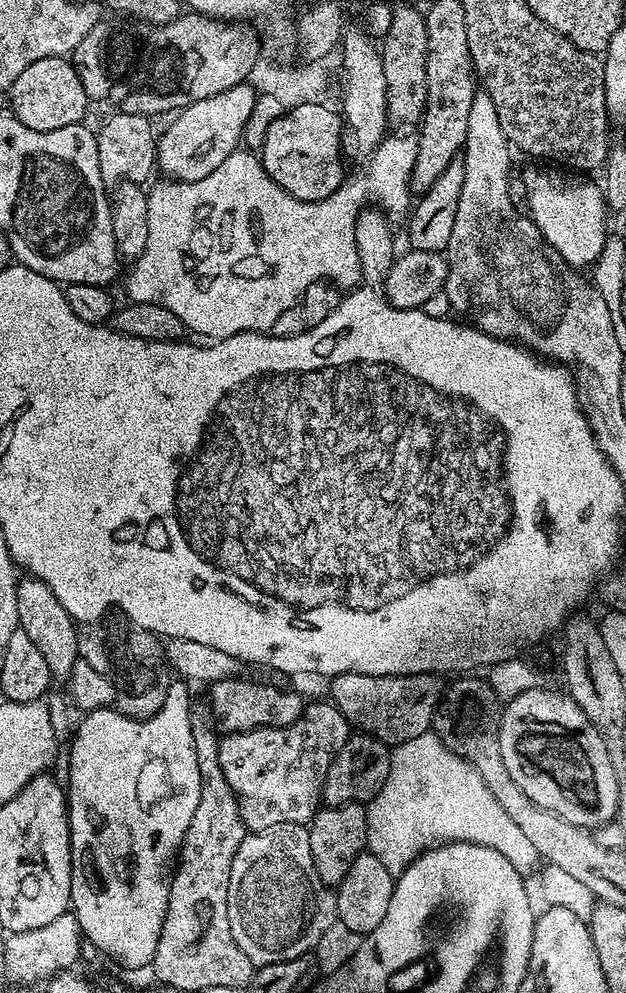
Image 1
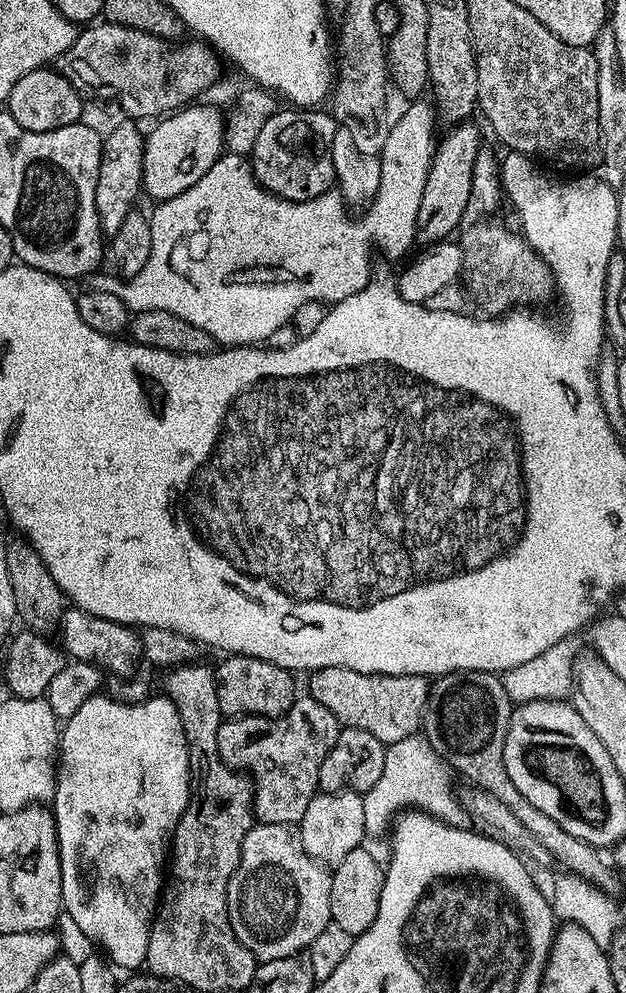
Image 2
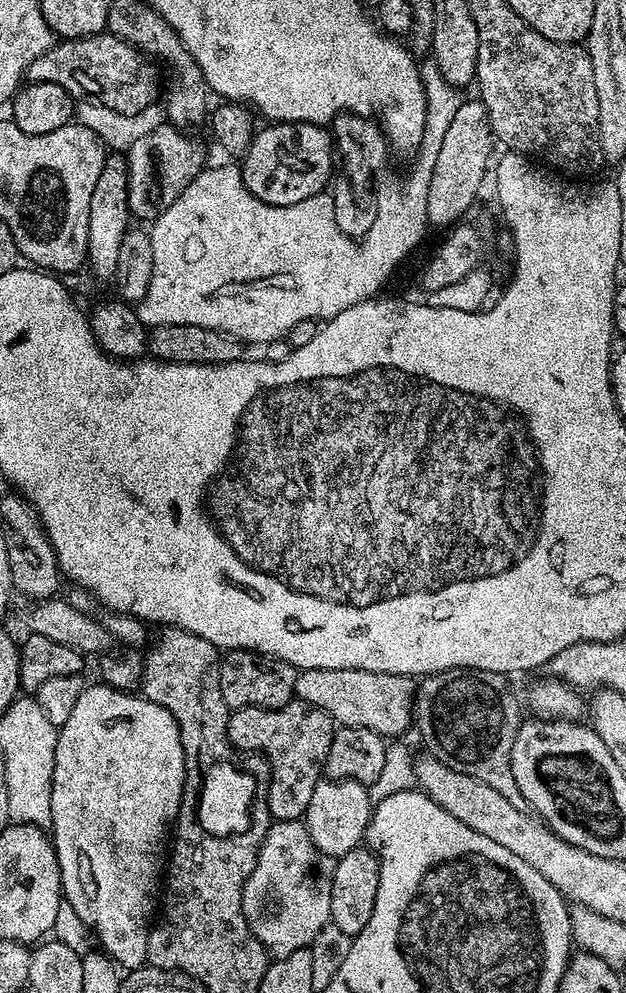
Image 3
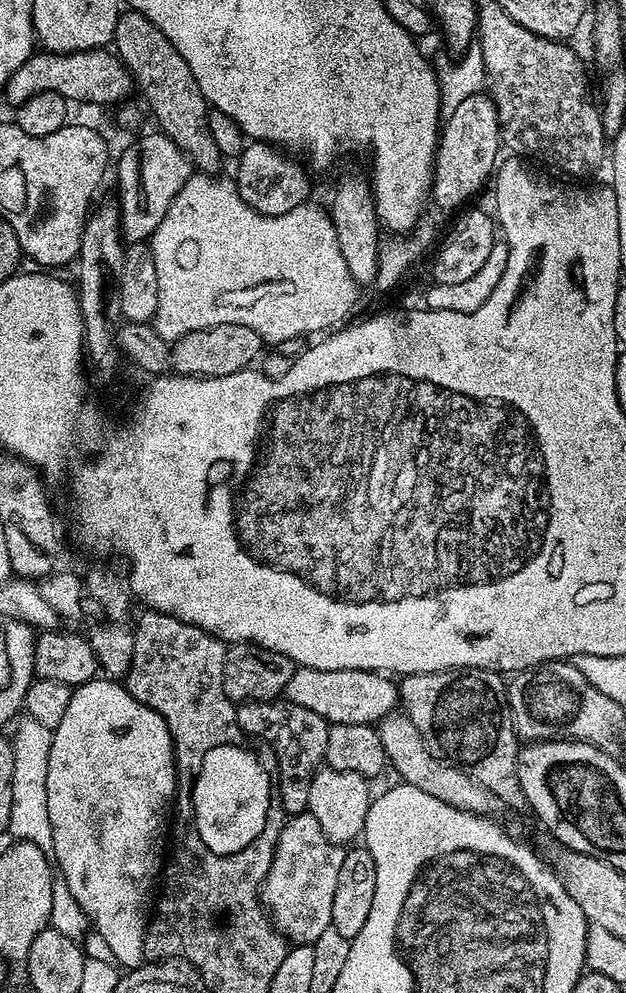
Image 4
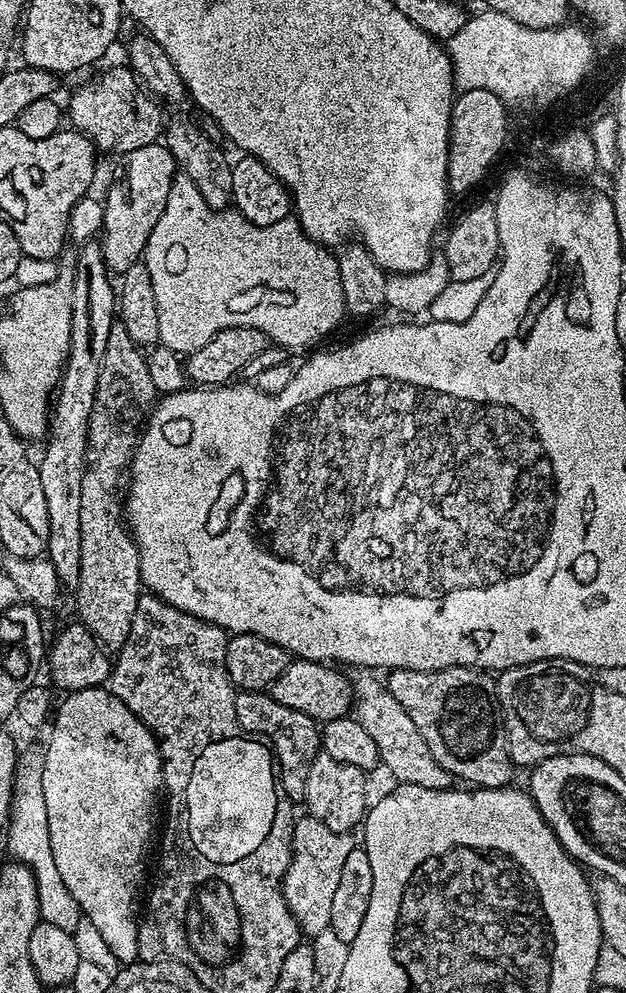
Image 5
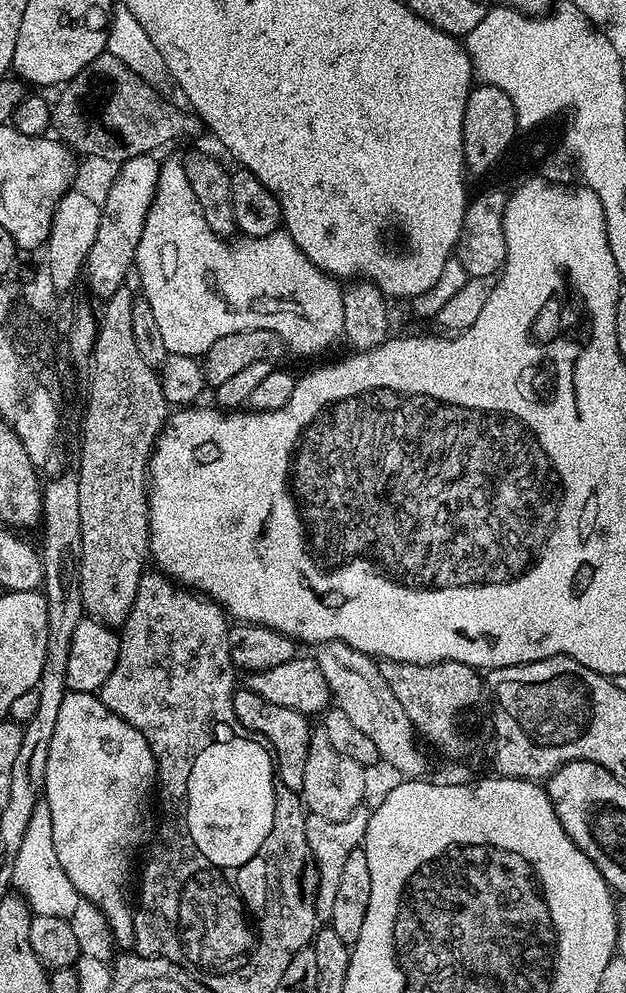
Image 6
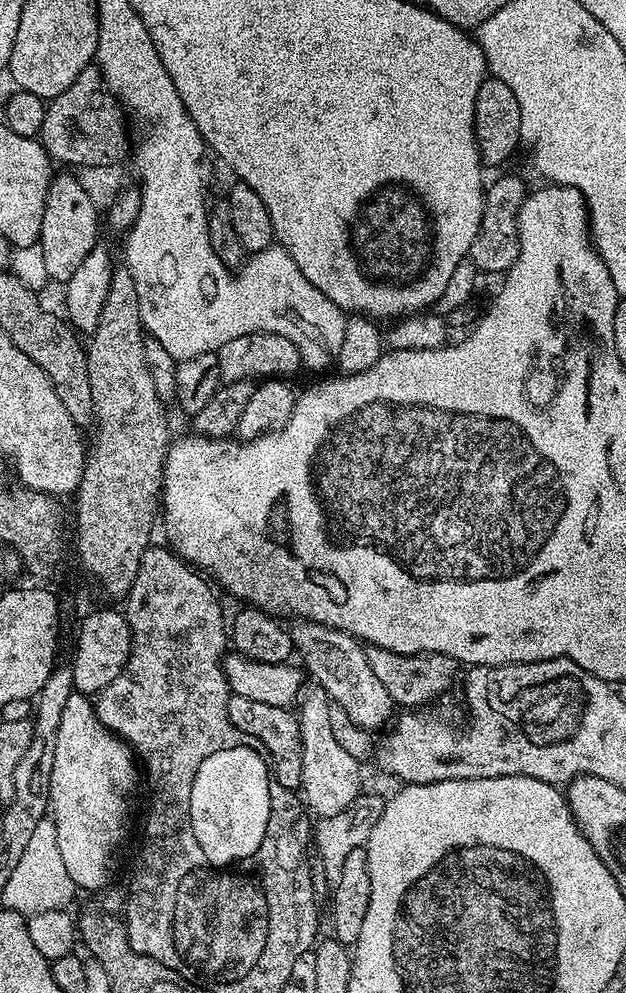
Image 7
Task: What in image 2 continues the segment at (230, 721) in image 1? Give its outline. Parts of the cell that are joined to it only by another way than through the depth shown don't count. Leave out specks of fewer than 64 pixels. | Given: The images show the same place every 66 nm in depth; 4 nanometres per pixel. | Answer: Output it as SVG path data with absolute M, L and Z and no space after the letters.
M228 654L223 659L220 665L215 665L214 671L218 706L225 717L265 716L277 720L279 716L285 716L292 703L298 699L297 677L289 669L253 656Z

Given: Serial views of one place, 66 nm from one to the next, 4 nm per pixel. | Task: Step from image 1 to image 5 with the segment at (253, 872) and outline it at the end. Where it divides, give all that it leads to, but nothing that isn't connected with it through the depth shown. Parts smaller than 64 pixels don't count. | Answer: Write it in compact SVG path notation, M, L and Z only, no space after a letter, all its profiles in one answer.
M304 814L292 825L292 861L284 875L283 890L286 906L290 914L300 924L305 937L317 936L329 928L330 906L334 899L338 878L342 875L342 865L354 846L353 837L347 832L330 830L318 818Z

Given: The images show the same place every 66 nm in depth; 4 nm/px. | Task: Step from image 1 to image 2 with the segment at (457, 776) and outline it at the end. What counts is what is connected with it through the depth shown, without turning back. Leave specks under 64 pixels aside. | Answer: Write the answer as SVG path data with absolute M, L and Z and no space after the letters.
M422 734L402 738L402 742L394 742L384 749L386 766L382 766L382 778L374 782L369 792L363 793L366 810L365 833L389 831L397 814L405 810L419 810L443 820L446 824L463 825L466 811L459 795L452 793L454 773L448 763L430 746L430 742Z

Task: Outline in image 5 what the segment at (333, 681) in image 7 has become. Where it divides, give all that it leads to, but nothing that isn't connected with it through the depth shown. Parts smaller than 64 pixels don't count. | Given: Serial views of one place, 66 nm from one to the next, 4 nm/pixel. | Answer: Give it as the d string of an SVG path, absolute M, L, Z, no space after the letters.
M368 670L357 671L357 676L351 677L352 687L356 693L354 696L354 719L359 722L364 729L370 733L370 738L374 738L374 743L378 746L378 754L383 771L388 771L396 779L397 785L409 784L410 786L426 786L426 790L442 790L443 788L452 788L454 777L438 762L434 762L434 754L430 754L430 746L426 746L426 738L418 734L418 726L410 719L410 714L402 710L402 702L390 694L383 683L375 680L373 673Z

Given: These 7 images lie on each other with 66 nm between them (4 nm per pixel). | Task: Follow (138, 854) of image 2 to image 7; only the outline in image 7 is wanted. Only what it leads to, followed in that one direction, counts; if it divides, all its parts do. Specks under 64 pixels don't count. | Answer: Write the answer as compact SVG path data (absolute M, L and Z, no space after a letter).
M73 690L73 692L70 694L70 696L68 697L66 701L66 706L63 707L62 718L58 725L58 738L57 738L57 742L55 743L53 773L50 774L49 798L51 800L50 815L52 817L52 821L54 822L54 826L58 830L58 850L62 850L62 863L66 865L66 874L70 874L70 878L73 880L74 883L76 883L77 889L84 890L84 888L89 888L90 891L96 892L99 890L99 888L104 888L107 886L108 879L110 879L112 876L112 855L115 854L116 847L119 846L120 839L122 839L124 836L124 823L126 823L128 820L128 799L131 798L132 791L134 791L136 788L136 772L138 776L138 761L132 749L129 748L128 745L125 744L124 741L121 740L119 736L114 735L114 733L112 733L112 731L110 731L106 726L102 726L102 722L100 721L100 719L96 717L96 709L94 707L93 701L89 699L89 697L85 695L85 693Z

